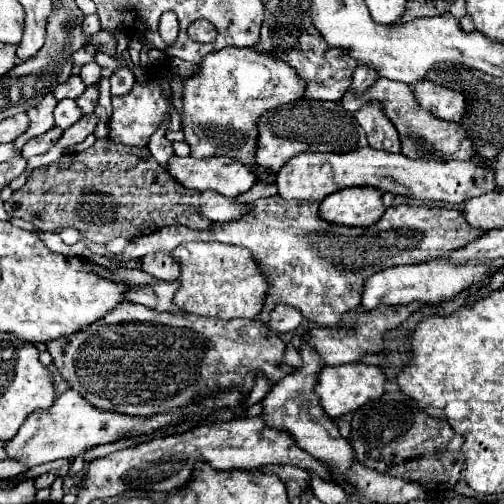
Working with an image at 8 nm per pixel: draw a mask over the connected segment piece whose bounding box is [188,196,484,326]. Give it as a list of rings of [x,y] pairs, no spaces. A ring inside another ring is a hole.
[[[280,196],[260,198],[252,202],[252,216],[244,216],[244,220],[230,220],[228,224],[214,224],[214,230],[188,230],[190,236],[200,240],[216,240],[224,244],[244,246],[248,248],[260,262],[264,276],[270,280],[266,304],[257,316],[262,323],[267,324],[270,319],[272,306],[276,304],[290,304],[302,312],[304,318],[322,324],[334,326],[346,312],[360,306],[360,288],[368,276],[382,272],[390,266],[402,264],[418,264],[432,258],[440,258],[446,252],[466,246],[468,242],[480,238],[484,232],[476,232],[476,228],[468,228],[464,224],[464,216],[456,208],[428,208],[428,206],[396,206],[388,208],[384,216],[368,226],[368,228],[348,228],[344,224],[328,224],[318,214],[318,202],[288,202]]]

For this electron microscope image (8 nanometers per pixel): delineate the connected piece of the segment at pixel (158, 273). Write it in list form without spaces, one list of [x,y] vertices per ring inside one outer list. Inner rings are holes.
[[[170,252],[148,254],[142,258],[142,270],[158,280],[178,280],[180,278],[180,264],[176,264],[176,256]]]

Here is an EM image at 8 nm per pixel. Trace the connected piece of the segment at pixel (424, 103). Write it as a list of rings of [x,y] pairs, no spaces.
[[[420,80],[414,86],[416,100],[422,108],[428,108],[436,118],[460,122],[466,112],[466,96],[462,92],[436,86],[428,80]]]

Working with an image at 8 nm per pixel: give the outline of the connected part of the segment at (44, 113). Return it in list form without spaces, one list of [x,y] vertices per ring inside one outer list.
[[[50,92],[48,96],[44,96],[44,100],[42,100],[36,108],[30,108],[30,110],[28,110],[30,128],[28,128],[28,132],[24,132],[22,136],[18,136],[18,138],[14,140],[14,146],[16,146],[16,148],[22,148],[22,144],[24,144],[26,140],[48,132],[48,130],[54,126],[54,116],[52,116],[54,108],[56,108],[56,98],[52,96],[52,92]]]

